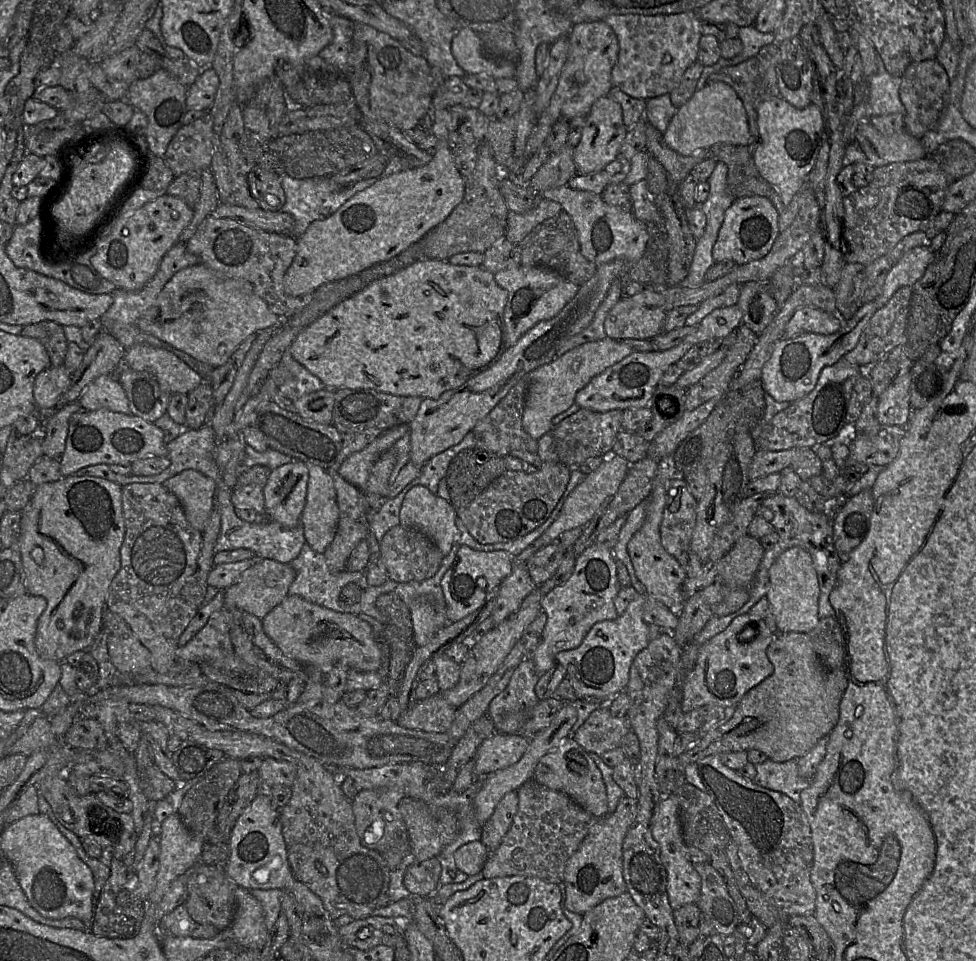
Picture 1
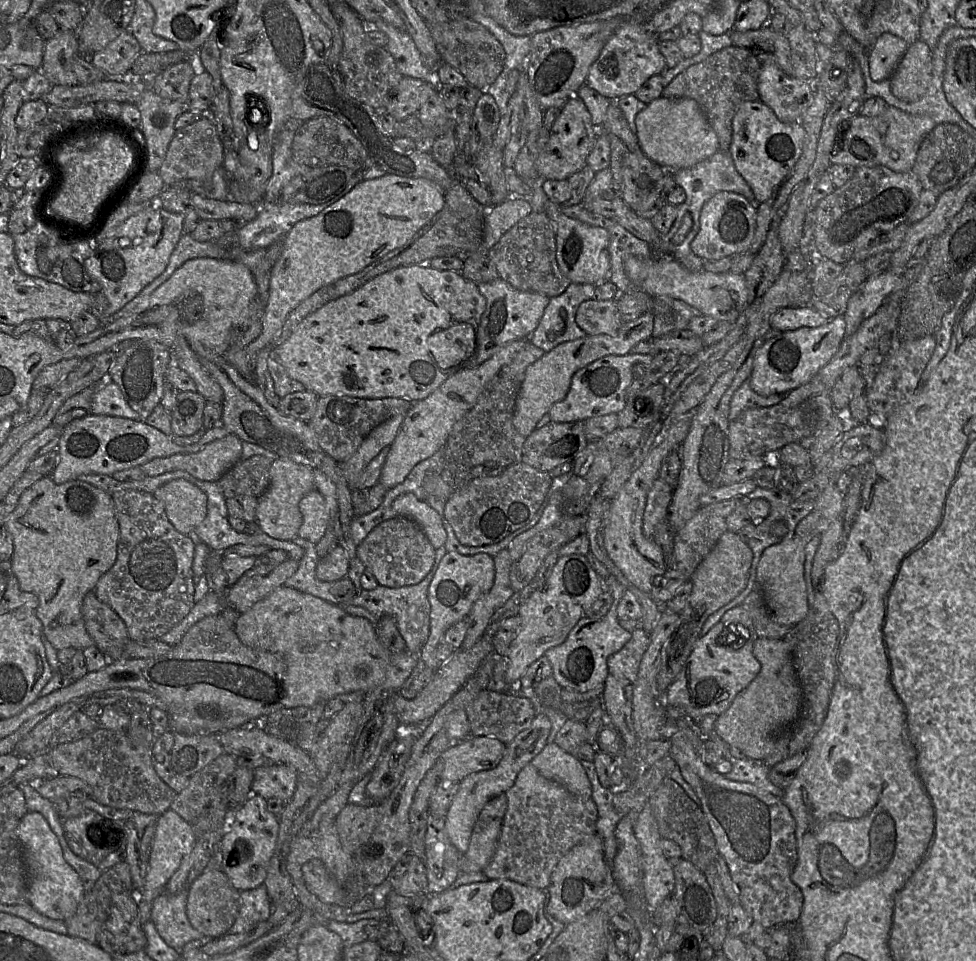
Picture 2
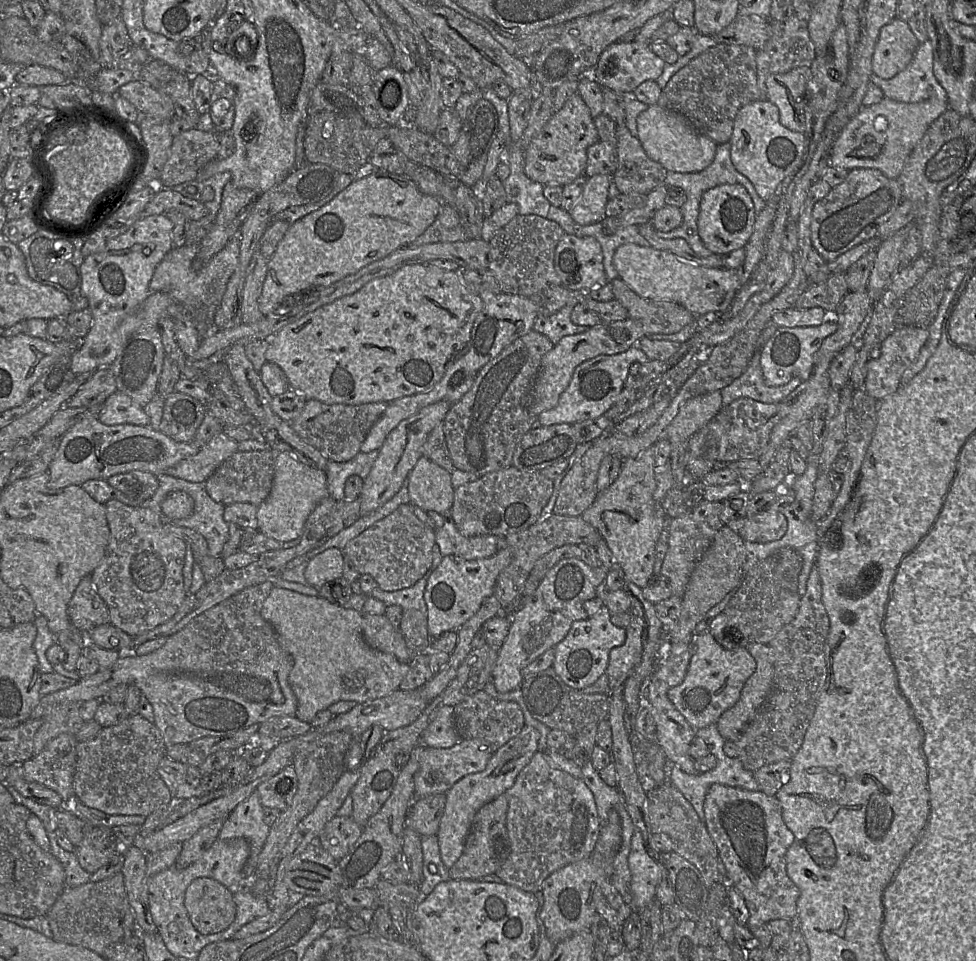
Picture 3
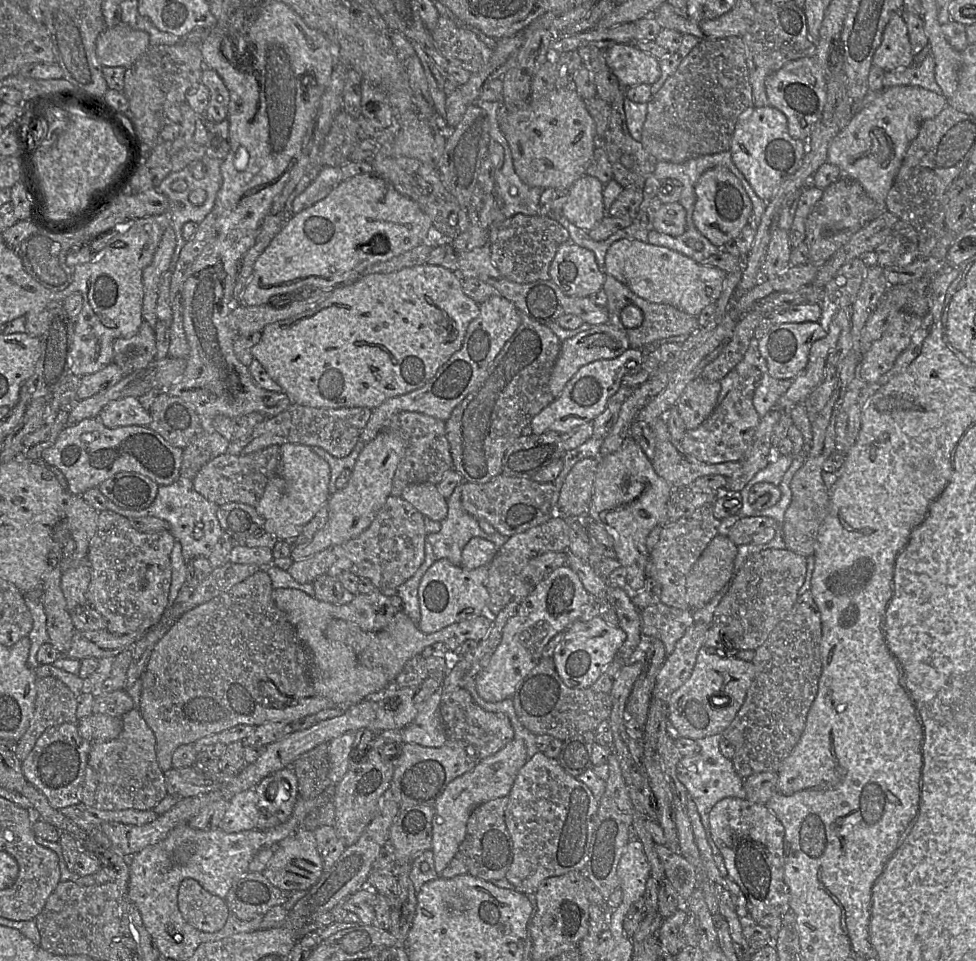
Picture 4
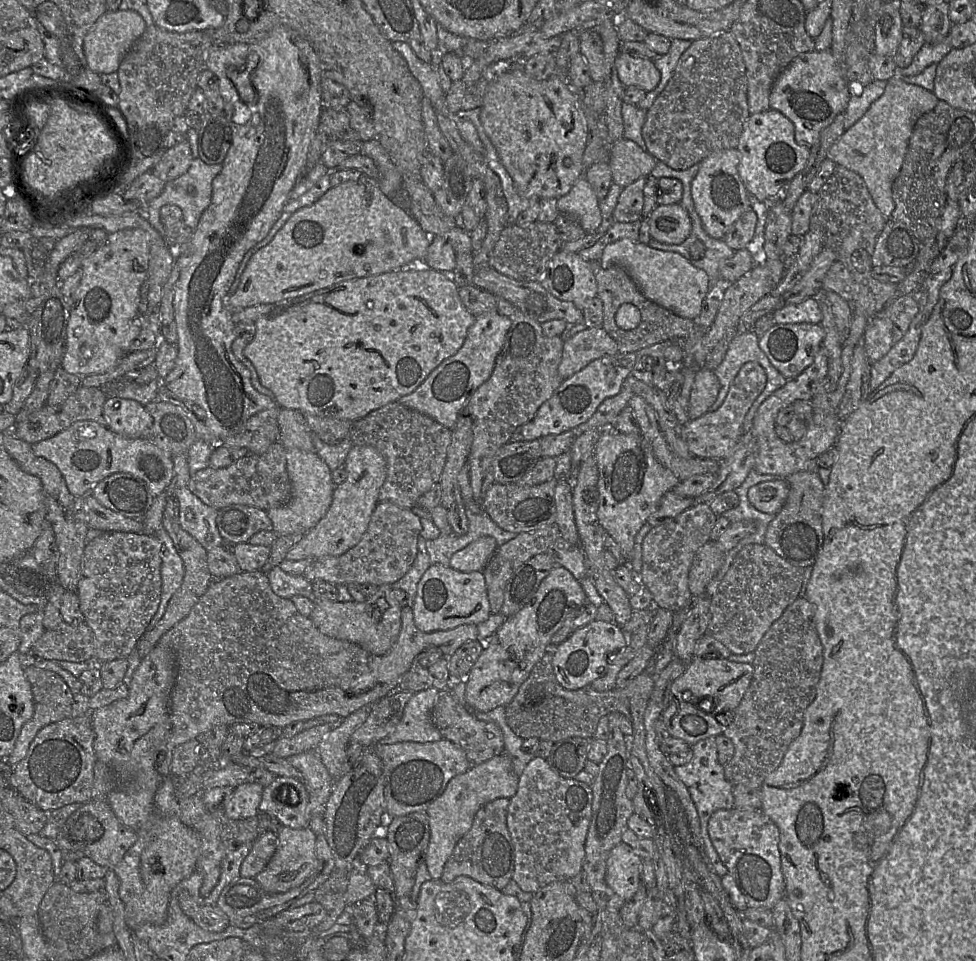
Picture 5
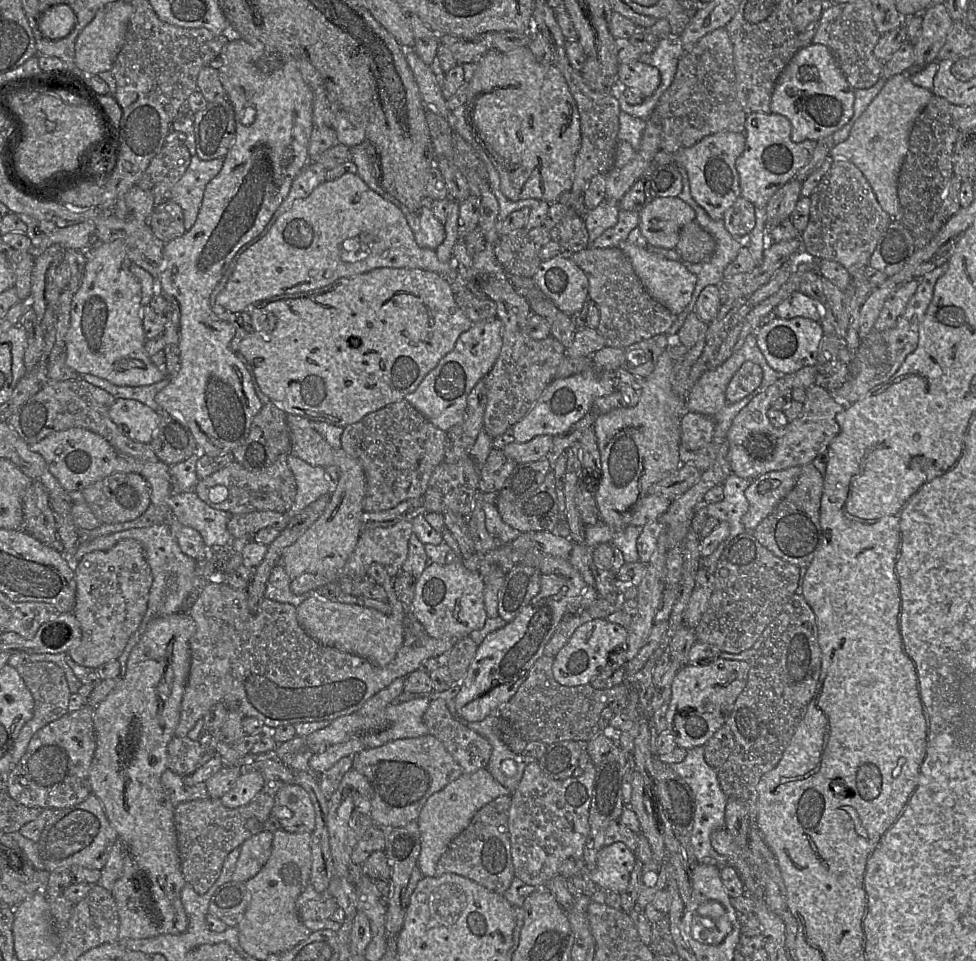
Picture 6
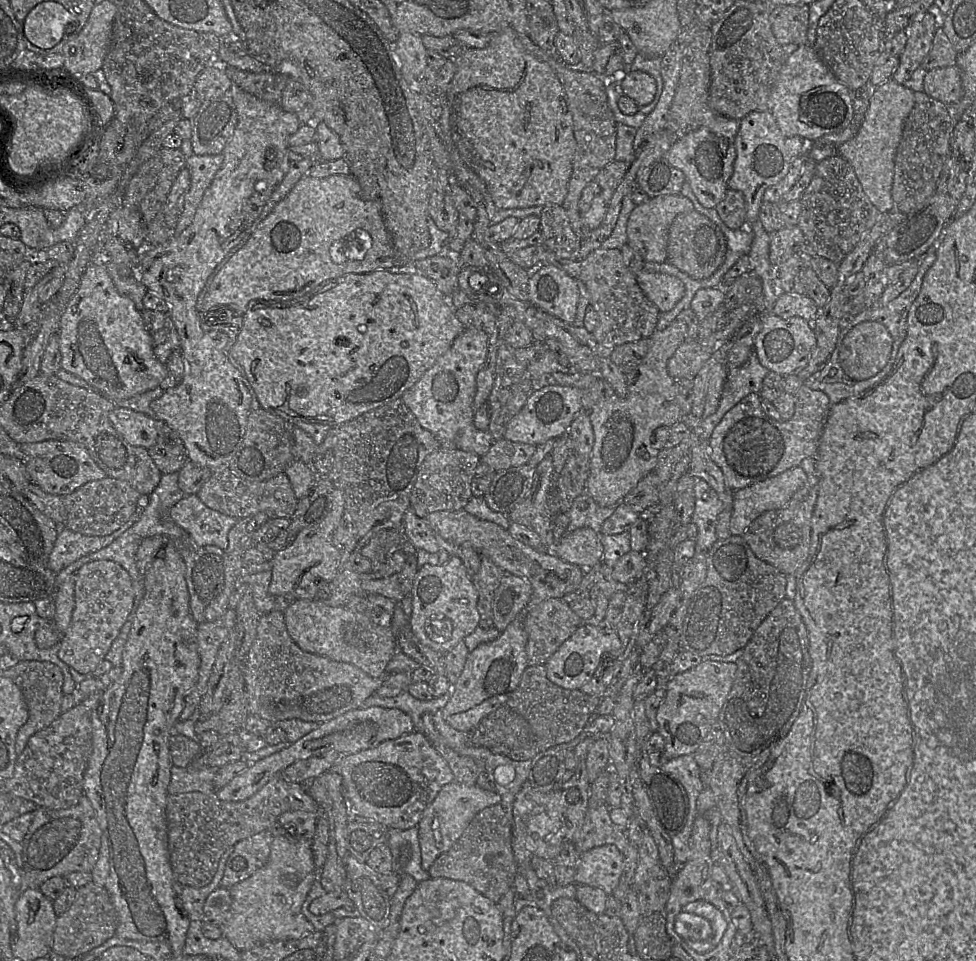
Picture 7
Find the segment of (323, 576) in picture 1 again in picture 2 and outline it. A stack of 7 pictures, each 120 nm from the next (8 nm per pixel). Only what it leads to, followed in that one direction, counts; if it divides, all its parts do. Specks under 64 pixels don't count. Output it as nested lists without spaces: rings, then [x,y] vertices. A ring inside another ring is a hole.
[[[298,536],[292,541],[304,549],[304,555],[299,561],[297,571],[284,582],[283,586],[294,588],[337,605],[336,599],[330,592],[332,582],[321,581],[316,576],[316,567],[320,557],[316,553],[315,545]]]

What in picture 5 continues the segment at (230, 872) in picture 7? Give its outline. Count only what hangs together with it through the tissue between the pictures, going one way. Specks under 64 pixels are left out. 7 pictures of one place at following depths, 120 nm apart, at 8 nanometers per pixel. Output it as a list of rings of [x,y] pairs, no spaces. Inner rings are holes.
[[[269,832],[259,835],[241,864],[240,877],[255,878],[267,866],[277,849],[277,844],[277,834]]]

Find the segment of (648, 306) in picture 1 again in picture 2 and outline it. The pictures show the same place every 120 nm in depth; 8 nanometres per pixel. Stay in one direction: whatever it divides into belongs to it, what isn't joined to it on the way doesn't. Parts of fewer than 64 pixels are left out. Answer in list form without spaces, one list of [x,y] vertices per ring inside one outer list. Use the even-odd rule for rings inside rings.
[[[588,300],[580,304],[576,323],[587,335],[608,334],[615,336],[623,324],[616,300]]]

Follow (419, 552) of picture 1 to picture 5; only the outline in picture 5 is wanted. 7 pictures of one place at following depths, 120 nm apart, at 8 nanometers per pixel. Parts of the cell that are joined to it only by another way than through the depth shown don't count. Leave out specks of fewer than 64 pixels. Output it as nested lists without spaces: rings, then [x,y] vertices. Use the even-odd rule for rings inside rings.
[[[378,502],[360,541],[339,556],[324,556],[312,561],[303,577],[311,583],[325,581],[338,585],[391,585],[402,578],[412,566],[418,551],[418,538],[422,529],[420,518],[412,509],[390,502]]]

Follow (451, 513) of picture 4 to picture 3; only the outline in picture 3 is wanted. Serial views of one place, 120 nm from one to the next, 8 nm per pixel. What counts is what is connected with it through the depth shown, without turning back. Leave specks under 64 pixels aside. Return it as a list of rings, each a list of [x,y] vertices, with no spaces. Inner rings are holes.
[[[450,511],[443,513],[443,516],[443,526],[439,529],[435,529],[435,541],[443,556],[453,555],[465,560],[476,560],[481,558],[492,557],[498,552],[498,541],[506,540],[506,536],[499,536],[499,538],[497,538],[494,535],[465,537],[457,530]]]

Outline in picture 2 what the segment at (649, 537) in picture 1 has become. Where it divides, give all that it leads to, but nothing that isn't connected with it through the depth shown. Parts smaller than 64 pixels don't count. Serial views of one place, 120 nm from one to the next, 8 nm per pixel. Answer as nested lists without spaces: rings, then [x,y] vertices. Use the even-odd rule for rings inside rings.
[[[695,411],[686,412],[669,427],[666,434],[650,450],[640,467],[632,473],[611,500],[608,509],[608,517],[604,526],[605,548],[628,581],[647,594],[650,594],[652,590],[653,579],[656,576],[663,575],[668,569],[661,546],[646,536],[643,529],[648,492],[659,477],[659,470],[665,457],[673,450],[681,447],[687,438]]]

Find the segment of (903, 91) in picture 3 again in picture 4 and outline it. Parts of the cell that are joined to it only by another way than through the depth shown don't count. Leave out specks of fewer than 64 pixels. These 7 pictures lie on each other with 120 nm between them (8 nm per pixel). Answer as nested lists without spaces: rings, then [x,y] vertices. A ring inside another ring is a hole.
[[[929,53],[927,57],[918,64],[911,64],[905,69],[898,69],[897,72],[886,72],[883,77],[884,88],[893,86],[917,86],[942,94],[942,90],[935,80],[934,59]]]

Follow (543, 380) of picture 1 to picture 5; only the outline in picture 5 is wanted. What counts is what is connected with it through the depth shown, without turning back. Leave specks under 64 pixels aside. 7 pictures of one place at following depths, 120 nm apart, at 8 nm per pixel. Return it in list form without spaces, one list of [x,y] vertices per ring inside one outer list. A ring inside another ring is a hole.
[[[588,328],[565,339],[558,373],[565,380],[591,361],[617,354],[618,345],[602,328]]]

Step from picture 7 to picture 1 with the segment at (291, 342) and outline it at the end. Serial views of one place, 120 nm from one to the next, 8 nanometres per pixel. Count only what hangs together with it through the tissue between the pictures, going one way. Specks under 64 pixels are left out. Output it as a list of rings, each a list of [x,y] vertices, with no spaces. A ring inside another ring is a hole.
[[[421,259],[394,274],[372,281],[357,293],[341,301],[304,328],[292,342],[289,350],[297,362],[323,382],[325,389],[371,389],[396,396],[437,400],[444,392],[462,386],[469,379],[495,364],[507,350],[504,325],[507,297],[507,290],[500,287],[494,279],[494,274],[482,266],[452,265],[448,260]]]

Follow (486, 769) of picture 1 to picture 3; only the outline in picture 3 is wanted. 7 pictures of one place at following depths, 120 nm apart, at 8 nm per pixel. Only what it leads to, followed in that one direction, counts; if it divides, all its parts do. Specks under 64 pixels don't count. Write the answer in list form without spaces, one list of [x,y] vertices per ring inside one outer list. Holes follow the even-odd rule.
[[[461,739],[451,748],[421,749],[419,768],[414,775],[415,798],[446,793],[464,776],[483,771],[493,753],[490,743],[482,739]]]

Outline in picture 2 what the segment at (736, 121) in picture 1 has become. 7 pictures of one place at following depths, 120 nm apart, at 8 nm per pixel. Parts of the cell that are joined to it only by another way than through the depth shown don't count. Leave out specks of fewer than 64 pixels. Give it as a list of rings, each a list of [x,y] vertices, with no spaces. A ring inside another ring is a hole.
[[[661,96],[640,111],[635,122],[642,152],[666,171],[690,168],[720,150],[715,131],[699,104],[691,98]]]

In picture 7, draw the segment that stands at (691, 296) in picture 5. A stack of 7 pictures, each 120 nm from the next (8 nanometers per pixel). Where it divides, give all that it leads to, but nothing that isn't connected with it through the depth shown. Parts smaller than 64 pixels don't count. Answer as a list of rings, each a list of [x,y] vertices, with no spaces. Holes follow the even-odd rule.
[[[640,270],[636,280],[646,297],[660,310],[670,311],[684,296],[683,282],[672,275]]]

